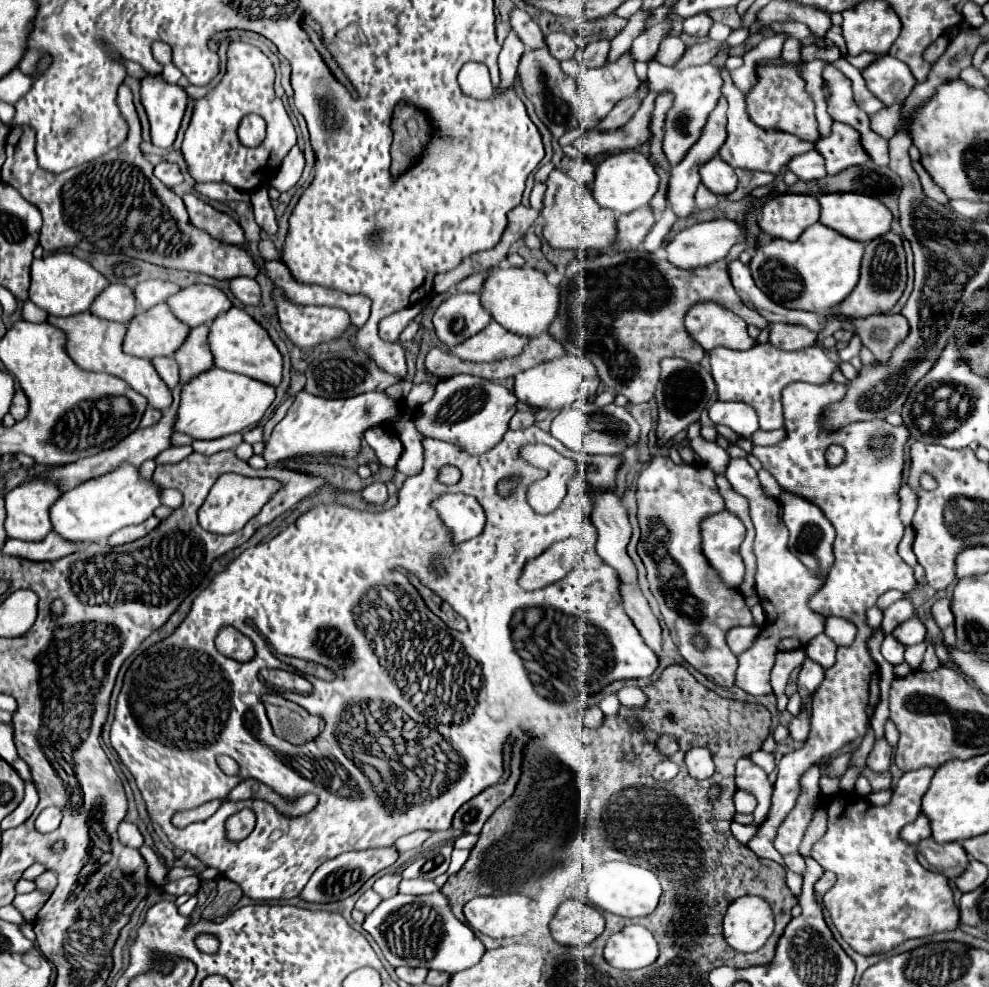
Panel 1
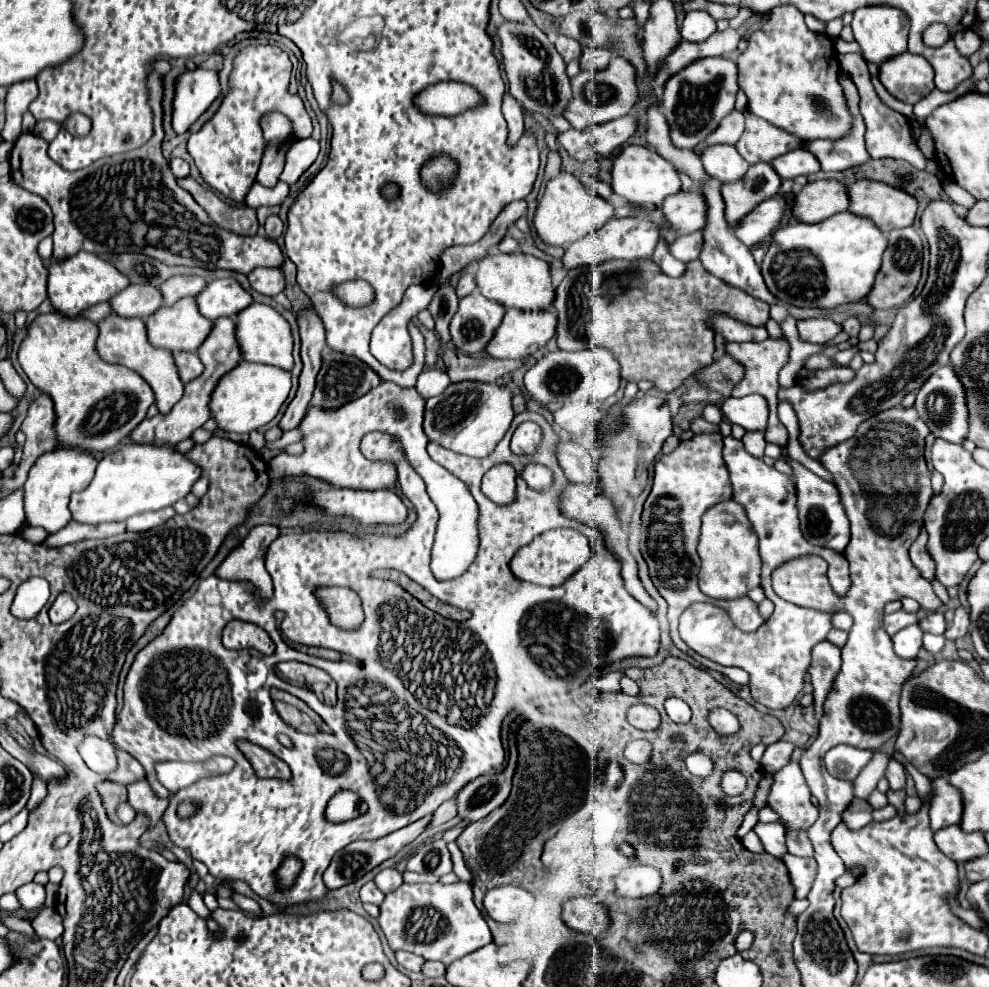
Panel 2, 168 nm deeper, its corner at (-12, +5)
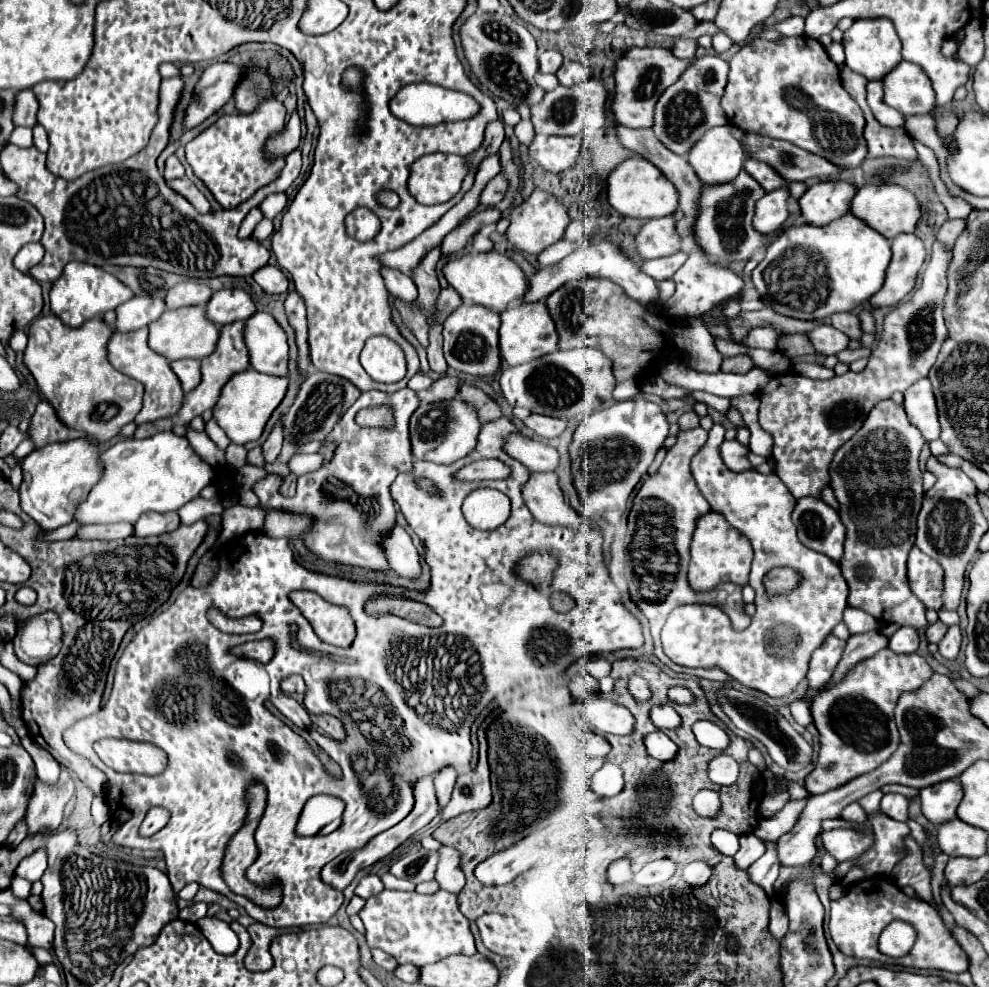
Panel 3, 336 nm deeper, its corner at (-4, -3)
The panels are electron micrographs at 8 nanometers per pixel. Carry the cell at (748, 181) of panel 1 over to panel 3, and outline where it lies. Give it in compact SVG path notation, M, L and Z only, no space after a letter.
M740 171L740 175L730 183L704 187L702 199L700 199L700 215L694 225L694 235L698 245L710 257L710 261L728 265L732 261L750 259L756 249L764 249L768 245L768 237L760 237L752 229L754 205L764 195L766 191L746 171Z

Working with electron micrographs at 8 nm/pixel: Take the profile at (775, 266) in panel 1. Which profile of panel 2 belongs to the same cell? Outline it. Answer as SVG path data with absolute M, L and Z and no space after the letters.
M844 211L814 225L796 223L776 229L760 269L770 293L786 305L830 309L870 293L886 245L886 235L872 219Z

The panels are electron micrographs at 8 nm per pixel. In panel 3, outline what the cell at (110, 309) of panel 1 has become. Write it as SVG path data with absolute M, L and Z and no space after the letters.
M132 297L128 303L116 307L116 329L118 331L134 331L140 327L148 327L164 313L164 299L160 297Z

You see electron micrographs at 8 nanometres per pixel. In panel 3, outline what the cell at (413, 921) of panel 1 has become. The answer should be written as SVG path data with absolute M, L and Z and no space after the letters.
M388 891L366 901L360 917L366 927L366 941L370 947L390 953L398 963L412 963L424 967L450 955L474 955L474 935L468 919L460 915L456 895L438 891L434 895L420 895L416 891Z

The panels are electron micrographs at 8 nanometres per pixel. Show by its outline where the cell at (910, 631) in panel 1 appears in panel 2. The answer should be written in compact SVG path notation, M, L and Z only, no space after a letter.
M940 611L936 613L928 613L922 621L920 621L920 627L924 633L934 633L934 635L942 635L946 631L946 621L944 621L944 615Z

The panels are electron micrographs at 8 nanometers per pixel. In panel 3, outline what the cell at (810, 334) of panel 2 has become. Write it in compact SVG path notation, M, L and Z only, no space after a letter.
M820 325L812 331L808 331L806 337L818 355L836 355L842 349L846 349L846 345L850 341L844 333L840 333L838 329L830 327L830 325Z

